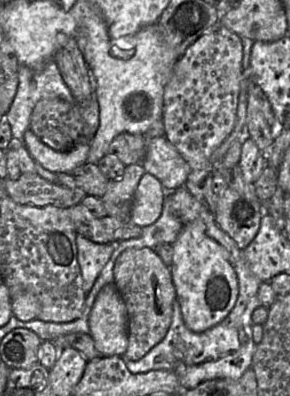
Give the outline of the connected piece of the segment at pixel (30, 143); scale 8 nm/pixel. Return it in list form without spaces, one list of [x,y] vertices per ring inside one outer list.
[[[29,128],[24,133],[23,145],[35,162],[50,172],[61,173],[86,162],[90,141],[80,141],[66,151],[56,151],[44,144]]]

